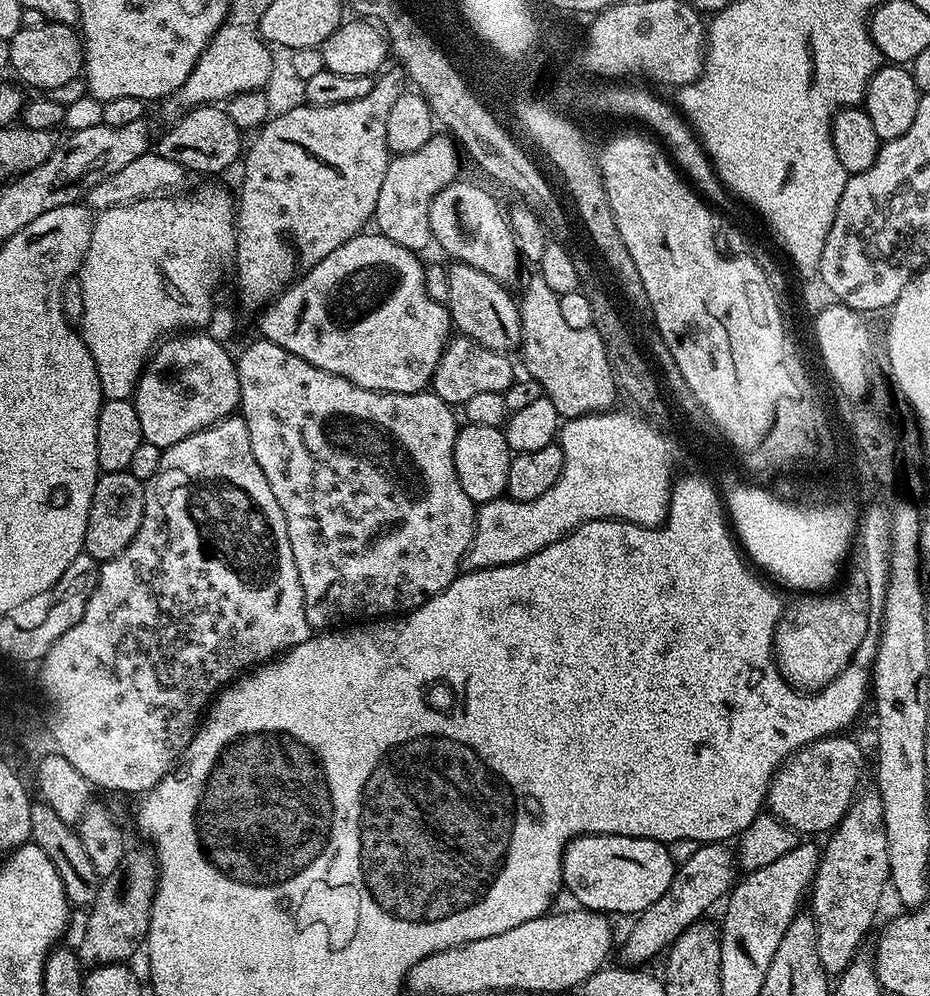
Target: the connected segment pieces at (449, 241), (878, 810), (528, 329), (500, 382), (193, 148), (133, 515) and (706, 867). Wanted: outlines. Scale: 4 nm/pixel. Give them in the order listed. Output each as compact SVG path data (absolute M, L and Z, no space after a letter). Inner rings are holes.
M465 178L446 186L430 202L428 218L435 247L440 247L453 261L469 264L505 286L520 272L522 261L507 217L491 194Z
M879 792L859 793L827 840L810 889L810 915L815 922L819 961L825 972L838 976L854 960L890 880L885 811Z
M538 274L518 294L518 305L521 318L521 340L519 354L524 355L524 368L529 377L537 380L543 395L554 402L554 410L562 418L573 416L589 416L592 412L607 412L618 397L618 389L614 382L614 374L610 370L610 362L606 362L606 350L602 346L602 338L593 327L586 330L573 330L562 318L562 309L558 307L560 297Z
M456 334L444 347L442 358L432 375L430 390L442 402L453 406L463 406L474 394L486 392L505 392L517 379L518 373L512 369L511 355L487 349L471 338Z
M197 106L184 113L182 119L171 125L169 132L159 133L154 144L154 151L170 162L178 162L189 173L224 172L242 156L240 137L242 132L236 128L227 111L220 106Z
M101 472L96 477L94 498L90 502L90 514L86 526L84 552L103 562L122 554L126 546L136 534L138 526L142 526L144 513L144 485L145 481L134 478L134 474L127 472Z
M723 843L700 844L688 861L679 865L662 898L654 902L644 912L635 917L632 929L620 948L620 956L625 965L644 966L647 960L652 960L656 955L672 947L672 943L686 931L690 925L697 923L700 916L707 908L712 908L716 903L727 897L734 887L738 876L738 864L734 859L734 852Z

